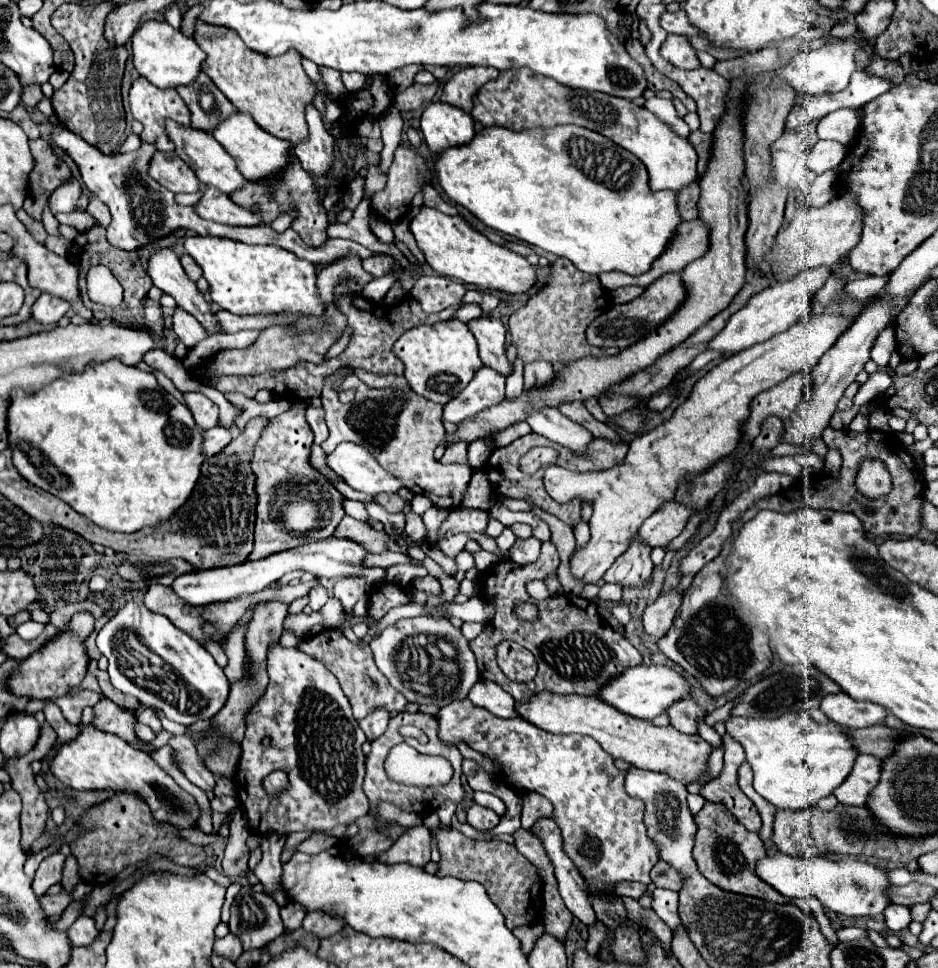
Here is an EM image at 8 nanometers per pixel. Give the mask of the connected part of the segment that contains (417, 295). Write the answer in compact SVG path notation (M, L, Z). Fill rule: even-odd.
M421 276L415 282L411 294L421 304L421 308L431 314L431 312L441 312L455 302L461 302L465 286L457 280L443 276Z

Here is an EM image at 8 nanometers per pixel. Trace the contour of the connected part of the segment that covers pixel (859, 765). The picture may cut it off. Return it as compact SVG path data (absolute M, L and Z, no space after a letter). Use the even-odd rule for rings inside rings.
M859 754L853 772L847 780L833 792L841 804L865 806L871 790L881 780L881 760L869 754Z

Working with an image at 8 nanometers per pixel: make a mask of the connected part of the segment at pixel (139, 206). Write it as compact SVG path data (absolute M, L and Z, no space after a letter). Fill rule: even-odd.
M61 124L53 126L53 130L55 130L53 144L63 148L65 152L69 152L69 156L77 162L81 178L83 178L85 186L89 188L89 192L93 192L101 202L107 204L107 208L111 212L111 224L107 226L107 240L109 240L109 244L113 244L119 250L137 252L139 248L155 242L157 238L169 236L175 230L191 230L197 236L221 236L221 238L229 238L229 240L237 240L237 242L245 242L245 244L275 244L275 246L285 248L285 250L293 252L295 256L309 260L313 264L329 264L337 256L343 256L349 252L353 252L361 258L367 258L373 254L371 250L367 250L365 246L361 246L353 240L329 238L321 248L309 248L297 236L297 232L291 228L287 232L279 234L269 224L261 224L259 228L233 228L233 226L217 224L211 220L203 220L201 216L197 216L193 206L177 204L173 192L169 192L167 188L163 188L157 180L153 180L149 176L149 162L151 162L153 154L157 152L157 148L153 144L147 144L141 140L141 146L133 152L107 156L107 154L99 152L95 146L87 144L81 136L63 128Z

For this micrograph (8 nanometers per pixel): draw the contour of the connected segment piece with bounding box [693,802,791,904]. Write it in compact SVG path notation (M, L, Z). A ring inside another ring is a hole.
M707 802L703 810L695 816L695 846L693 846L693 858L697 862L699 872L711 880L715 886L719 886L725 892L735 892L743 896L753 896L777 904L791 902L787 896L781 896L775 888L769 888L763 880L757 880L753 876L753 864L765 856L763 842L757 832L749 832L723 804L711 804Z

